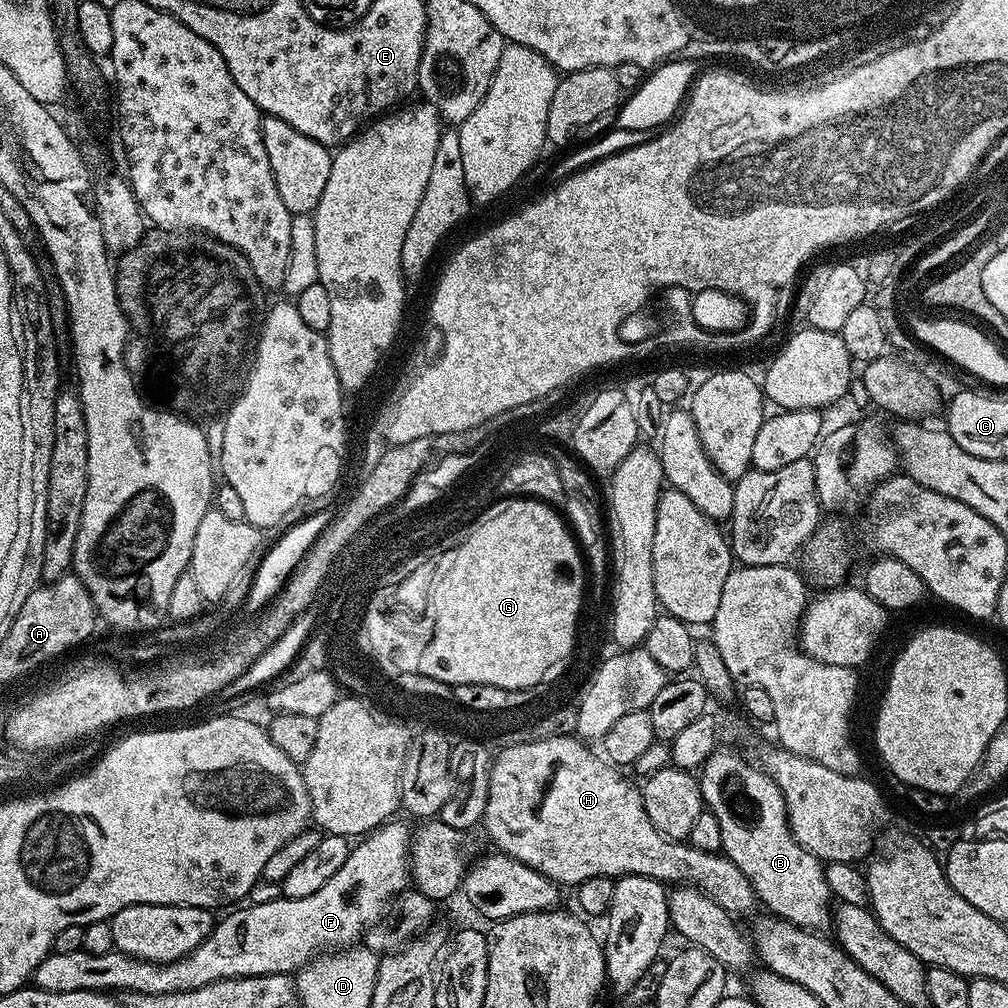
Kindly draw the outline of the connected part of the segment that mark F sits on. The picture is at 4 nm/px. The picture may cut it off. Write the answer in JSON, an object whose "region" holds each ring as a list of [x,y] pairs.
{"region":[[[400,818],[381,824],[375,832],[363,837],[360,844],[351,849],[342,862],[342,867],[325,882],[319,890],[307,898],[281,898],[261,905],[249,903],[241,912],[232,912],[215,921],[212,933],[190,954],[168,964],[155,964],[149,960],[139,960],[125,952],[115,950],[106,954],[90,954],[83,950],[62,954],[52,952],[34,970],[31,983],[47,992],[103,992],[120,994],[137,992],[153,996],[154,994],[174,994],[186,990],[198,990],[207,984],[219,980],[229,980],[239,976],[269,976],[270,974],[295,973],[309,960],[327,953],[329,950],[343,950],[353,947],[363,937],[365,931],[381,923],[386,909],[410,884],[410,845],[412,832],[400,821]]]}

